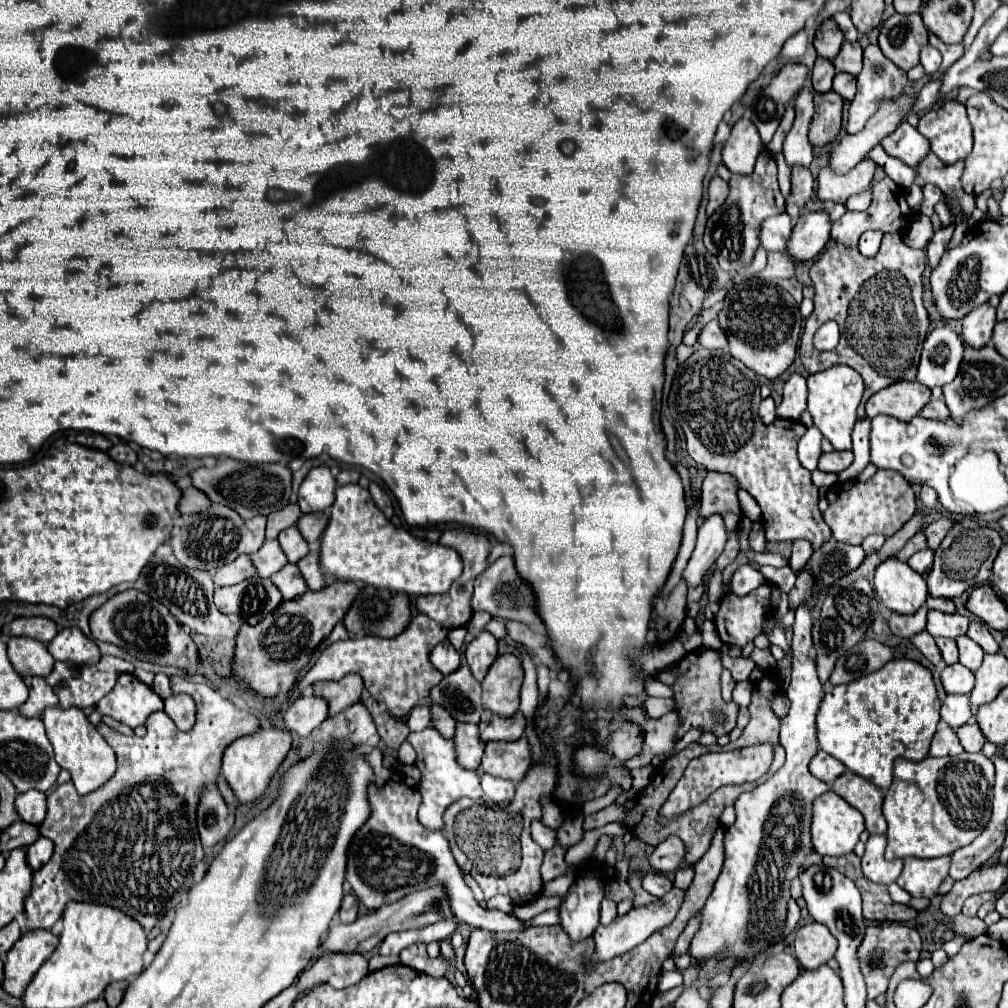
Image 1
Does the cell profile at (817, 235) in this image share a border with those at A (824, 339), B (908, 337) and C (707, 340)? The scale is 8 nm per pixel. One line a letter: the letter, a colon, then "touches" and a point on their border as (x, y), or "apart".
A: apart
B: touches (822, 250)
C: apart

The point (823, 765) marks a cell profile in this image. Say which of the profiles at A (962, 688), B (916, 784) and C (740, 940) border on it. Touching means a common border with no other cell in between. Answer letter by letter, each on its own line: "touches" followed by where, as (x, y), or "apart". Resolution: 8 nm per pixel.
A: apart
B: apart
C: touches (812, 774)

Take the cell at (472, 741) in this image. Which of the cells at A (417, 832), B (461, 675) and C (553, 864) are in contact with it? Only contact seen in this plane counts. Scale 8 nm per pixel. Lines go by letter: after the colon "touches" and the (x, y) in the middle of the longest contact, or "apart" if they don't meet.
A: apart
B: touches (466, 722)
C: apart

